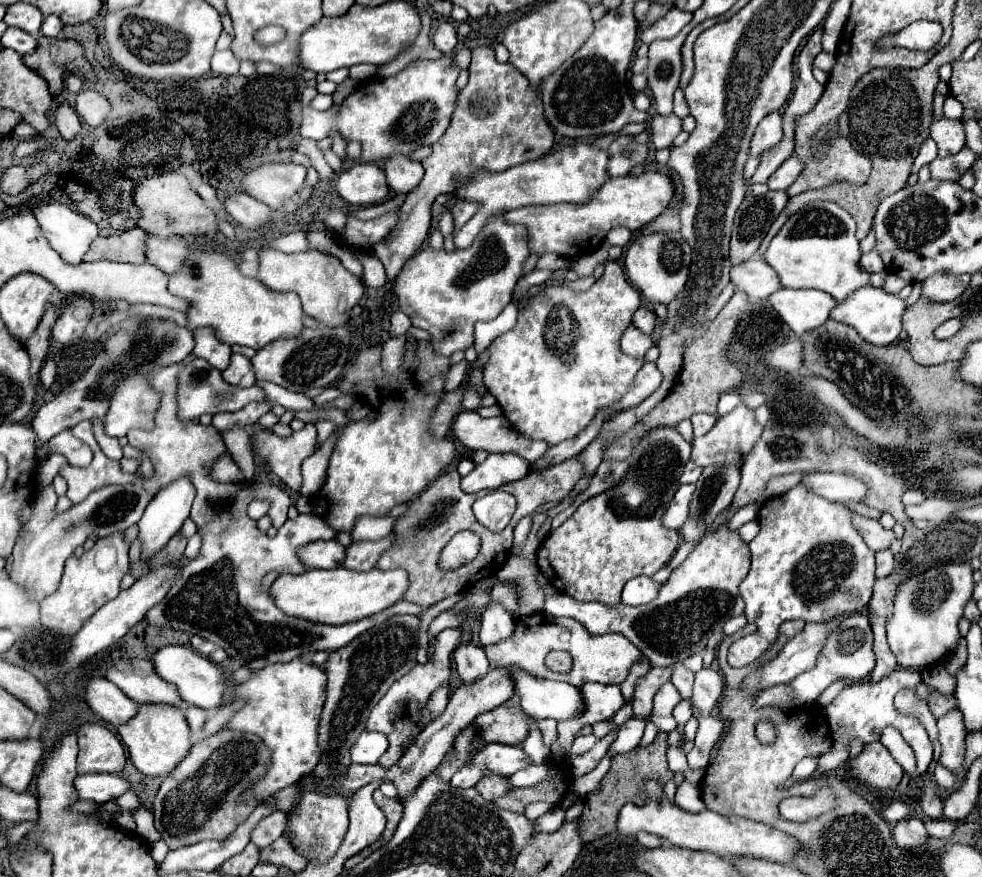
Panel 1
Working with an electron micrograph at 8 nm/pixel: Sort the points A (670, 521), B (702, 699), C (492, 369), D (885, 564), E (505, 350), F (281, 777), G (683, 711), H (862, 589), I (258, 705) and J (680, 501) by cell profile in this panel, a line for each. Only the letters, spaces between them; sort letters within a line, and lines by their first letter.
A J
B
C E
D
F I
G
H

